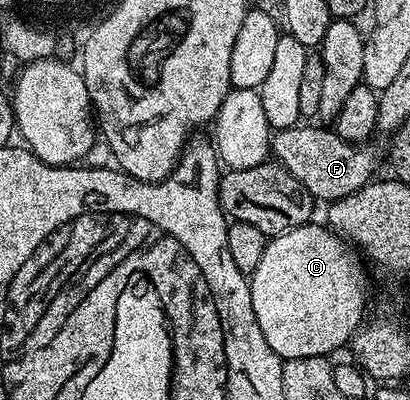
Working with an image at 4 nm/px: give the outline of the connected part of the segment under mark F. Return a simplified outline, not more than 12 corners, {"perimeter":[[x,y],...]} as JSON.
{"perimeter":[[296,124],[270,149],[315,200],[372,181],[375,158],[331,128]]}

